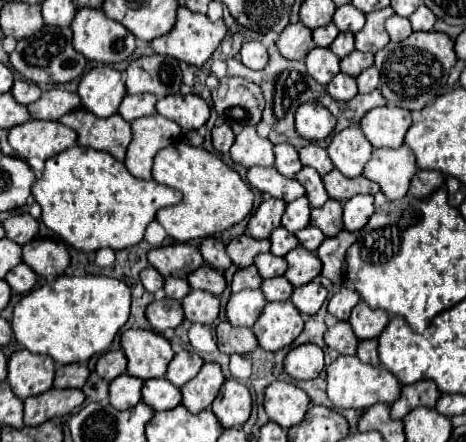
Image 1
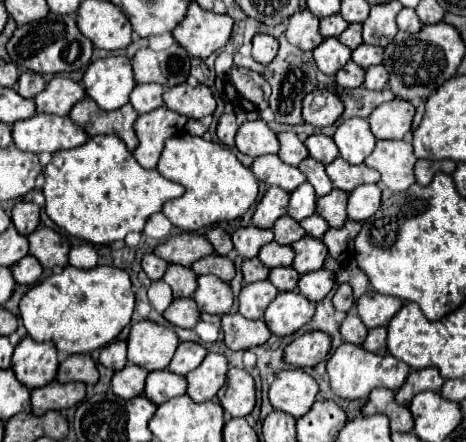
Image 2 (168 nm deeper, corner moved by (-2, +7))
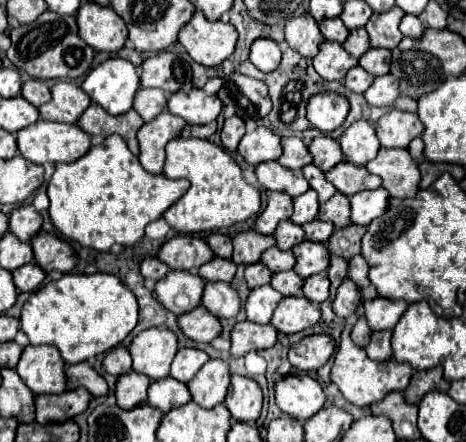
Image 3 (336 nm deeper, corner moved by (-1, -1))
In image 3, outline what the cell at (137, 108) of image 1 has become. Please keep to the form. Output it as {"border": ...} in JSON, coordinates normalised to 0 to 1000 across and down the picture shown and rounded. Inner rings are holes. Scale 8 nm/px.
{"border":[[[298,199],[294,213],[290,213],[290,231],[285,231],[285,244],[294,249],[294,258],[311,271],[311,276],[324,276],[337,258],[345,258],[358,240],[358,222],[354,222],[354,208],[350,204],[337,204],[337,199]]]}

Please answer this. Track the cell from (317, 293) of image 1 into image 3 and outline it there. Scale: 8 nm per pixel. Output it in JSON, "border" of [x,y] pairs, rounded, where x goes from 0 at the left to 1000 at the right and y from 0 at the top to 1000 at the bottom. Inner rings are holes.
{"border":[[[685,615],[676,624],[663,624],[650,643],[650,670],[676,688],[689,688],[706,674],[706,629],[702,615]]]}

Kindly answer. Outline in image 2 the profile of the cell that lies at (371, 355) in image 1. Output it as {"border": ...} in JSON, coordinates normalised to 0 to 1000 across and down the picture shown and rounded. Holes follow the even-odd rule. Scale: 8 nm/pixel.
{"border":[[[828,742],[794,747],[794,751],[790,751],[790,765],[785,765],[785,774],[781,774],[781,787],[785,787],[790,796],[803,796],[803,801],[824,805],[824,801],[828,801]]]}

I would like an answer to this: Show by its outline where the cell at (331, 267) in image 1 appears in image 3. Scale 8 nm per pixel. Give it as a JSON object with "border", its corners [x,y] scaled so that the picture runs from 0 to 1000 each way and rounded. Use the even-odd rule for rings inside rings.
{"border":[[[749,507],[745,516],[719,520],[710,529],[710,538],[702,543],[702,561],[710,575],[732,579],[740,588],[753,588],[758,579],[775,575],[775,538],[783,529],[779,511],[766,507]]]}

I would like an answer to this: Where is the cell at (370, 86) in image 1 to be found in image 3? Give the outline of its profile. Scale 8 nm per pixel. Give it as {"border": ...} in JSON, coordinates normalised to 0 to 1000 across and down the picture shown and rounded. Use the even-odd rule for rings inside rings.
{"border":[[[839,167],[809,172],[800,190],[783,204],[783,226],[796,240],[839,240],[852,217],[856,217],[856,190],[848,190],[848,176]]]}

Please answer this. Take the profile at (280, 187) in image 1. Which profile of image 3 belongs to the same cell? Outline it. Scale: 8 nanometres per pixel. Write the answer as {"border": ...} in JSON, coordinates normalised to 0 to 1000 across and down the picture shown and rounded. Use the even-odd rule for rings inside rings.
{"border":[[[564,367],[547,380],[547,389],[552,389],[552,407],[556,407],[560,425],[569,425],[569,430],[612,434],[624,448],[655,439],[663,430],[663,416],[646,389],[616,385],[607,376],[599,376],[594,367]]]}

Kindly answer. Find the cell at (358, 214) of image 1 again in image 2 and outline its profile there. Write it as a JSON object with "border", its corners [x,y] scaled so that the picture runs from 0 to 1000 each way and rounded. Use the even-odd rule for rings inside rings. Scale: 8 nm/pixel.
{"border":[[[777,416],[747,443],[747,493],[781,502],[815,471],[820,430],[811,416]]]}

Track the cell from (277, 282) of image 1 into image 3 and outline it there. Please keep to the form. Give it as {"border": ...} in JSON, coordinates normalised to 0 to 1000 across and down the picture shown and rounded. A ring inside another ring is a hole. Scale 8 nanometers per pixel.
{"border":[[[594,615],[582,624],[582,647],[603,661],[607,670],[642,670],[646,665],[646,647],[650,647],[650,633],[629,615]]]}

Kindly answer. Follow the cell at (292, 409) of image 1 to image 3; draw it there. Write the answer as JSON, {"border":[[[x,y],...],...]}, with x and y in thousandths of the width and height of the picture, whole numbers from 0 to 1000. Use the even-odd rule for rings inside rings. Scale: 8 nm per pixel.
{"border":[[[612,851],[590,869],[590,910],[607,937],[663,950],[693,923],[697,891],[667,851]]]}

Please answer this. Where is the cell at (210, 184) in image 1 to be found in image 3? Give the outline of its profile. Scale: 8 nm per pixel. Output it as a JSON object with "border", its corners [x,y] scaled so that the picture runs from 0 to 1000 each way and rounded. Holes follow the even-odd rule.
{"border":[[[376,312],[358,326],[358,357],[350,394],[358,403],[401,403],[410,412],[393,439],[354,484],[358,507],[384,529],[431,529],[521,502],[547,489],[560,471],[560,434],[517,403],[517,380],[466,326],[427,312]]]}

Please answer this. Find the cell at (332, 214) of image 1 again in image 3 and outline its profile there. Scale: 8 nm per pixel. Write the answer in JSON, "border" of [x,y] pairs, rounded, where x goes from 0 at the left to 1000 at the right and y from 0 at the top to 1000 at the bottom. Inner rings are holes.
{"border":[[[723,434],[710,452],[702,452],[685,466],[680,493],[715,502],[719,516],[749,511],[753,507],[753,498],[749,498],[749,448],[740,439]]]}

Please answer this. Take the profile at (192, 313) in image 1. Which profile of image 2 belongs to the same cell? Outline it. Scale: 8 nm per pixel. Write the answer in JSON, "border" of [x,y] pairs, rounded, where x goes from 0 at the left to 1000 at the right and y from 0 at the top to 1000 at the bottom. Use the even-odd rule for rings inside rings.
{"border":[[[429,624],[425,652],[416,661],[416,679],[429,692],[433,706],[446,710],[489,710],[489,701],[502,688],[502,665],[489,638],[468,633],[464,624]]]}

